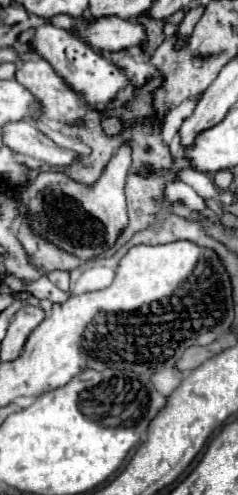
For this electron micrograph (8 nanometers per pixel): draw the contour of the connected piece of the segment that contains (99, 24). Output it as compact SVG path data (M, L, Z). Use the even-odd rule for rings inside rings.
M78 17L72 19L70 31L102 51L120 51L130 45L142 45L146 39L142 25L120 17Z

